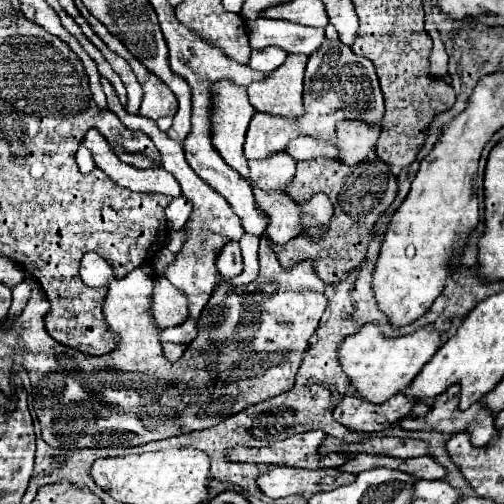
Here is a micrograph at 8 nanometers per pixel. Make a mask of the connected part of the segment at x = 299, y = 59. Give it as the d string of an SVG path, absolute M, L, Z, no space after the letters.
M289 54L285 64L275 72L267 74L265 80L253 82L249 92L249 102L257 112L271 116L297 118L303 116L303 72L307 56Z

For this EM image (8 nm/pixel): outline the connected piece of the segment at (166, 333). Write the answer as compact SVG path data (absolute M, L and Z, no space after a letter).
M185 320L181 326L175 328L167 328L161 332L161 342L173 342L173 344L185 344L193 342L193 338L197 336L197 320Z

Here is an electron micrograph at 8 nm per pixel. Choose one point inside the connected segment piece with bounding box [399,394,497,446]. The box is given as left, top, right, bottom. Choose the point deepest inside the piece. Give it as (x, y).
(444, 417)

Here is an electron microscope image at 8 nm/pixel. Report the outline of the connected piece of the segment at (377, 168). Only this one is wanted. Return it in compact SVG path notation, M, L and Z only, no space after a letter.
M313 158L297 162L297 172L293 182L289 184L287 194L295 202L305 202L305 198L323 192L333 202L335 212L327 226L327 232L321 234L321 242L311 242L311 238L301 238L301 240L289 240L285 246L269 242L269 248L275 252L283 268L291 268L303 260L311 260L313 268L317 270L317 276L325 284L337 284L347 272L351 272L363 262L369 238L375 230L375 222L381 218L383 210L387 210L389 204L395 200L397 190L399 190L397 178L393 176L391 168L379 158L375 158L373 162L369 160L359 162L357 166L345 166L341 160L335 158Z

